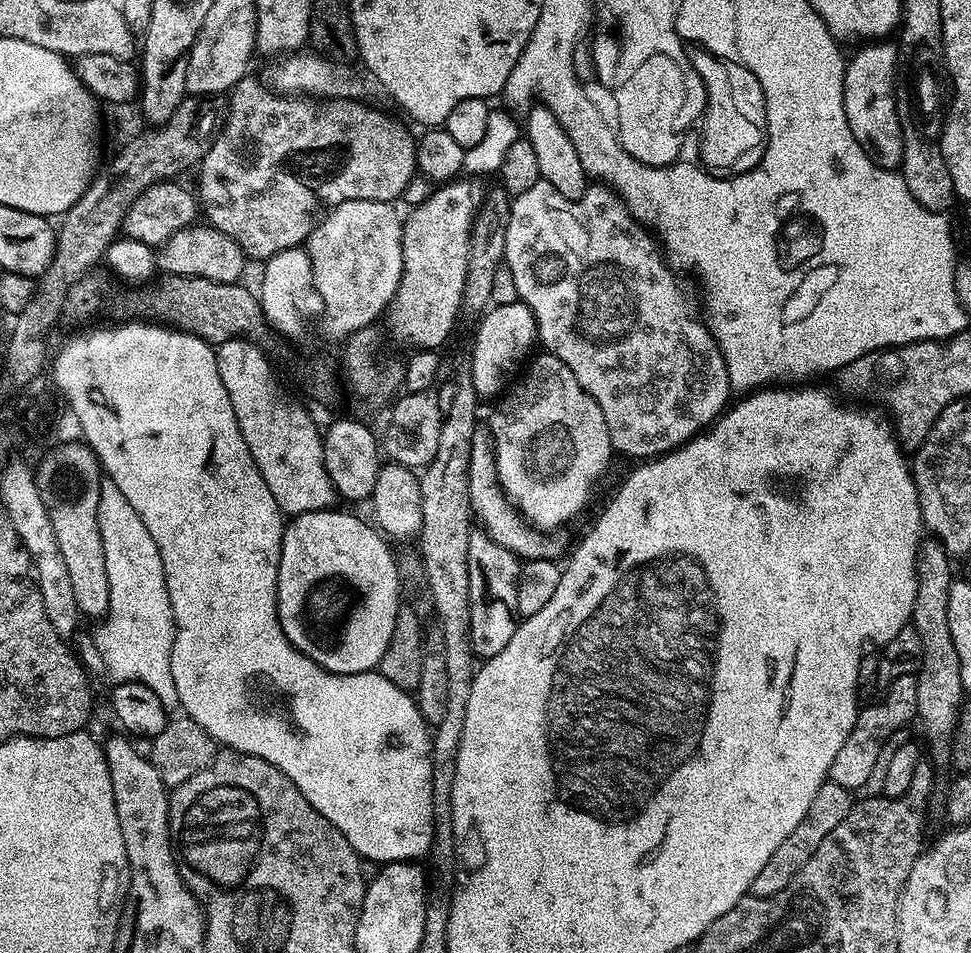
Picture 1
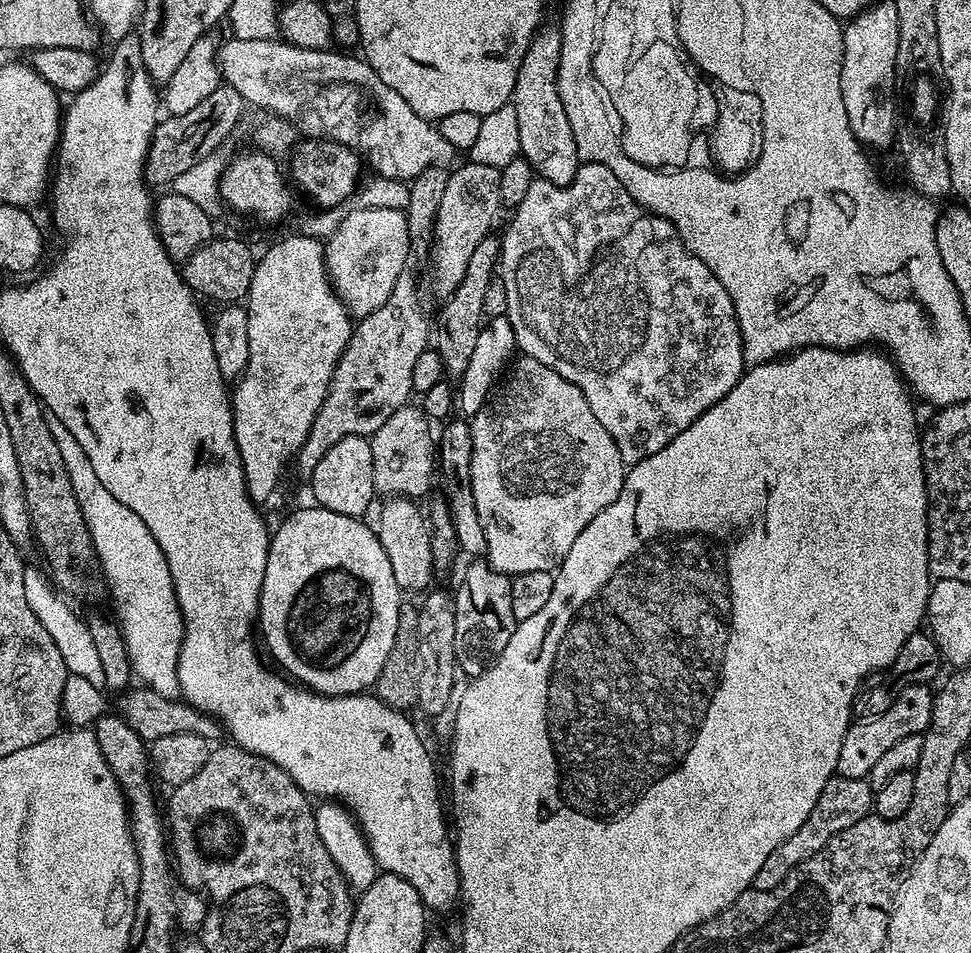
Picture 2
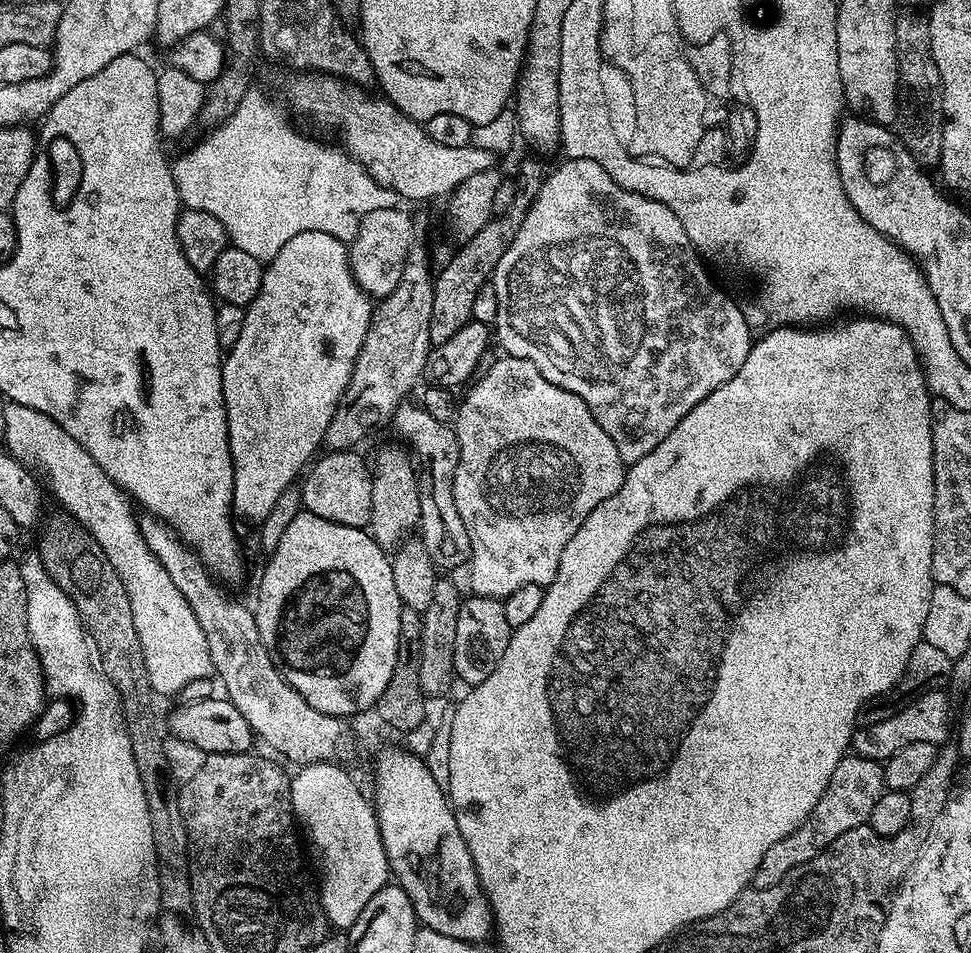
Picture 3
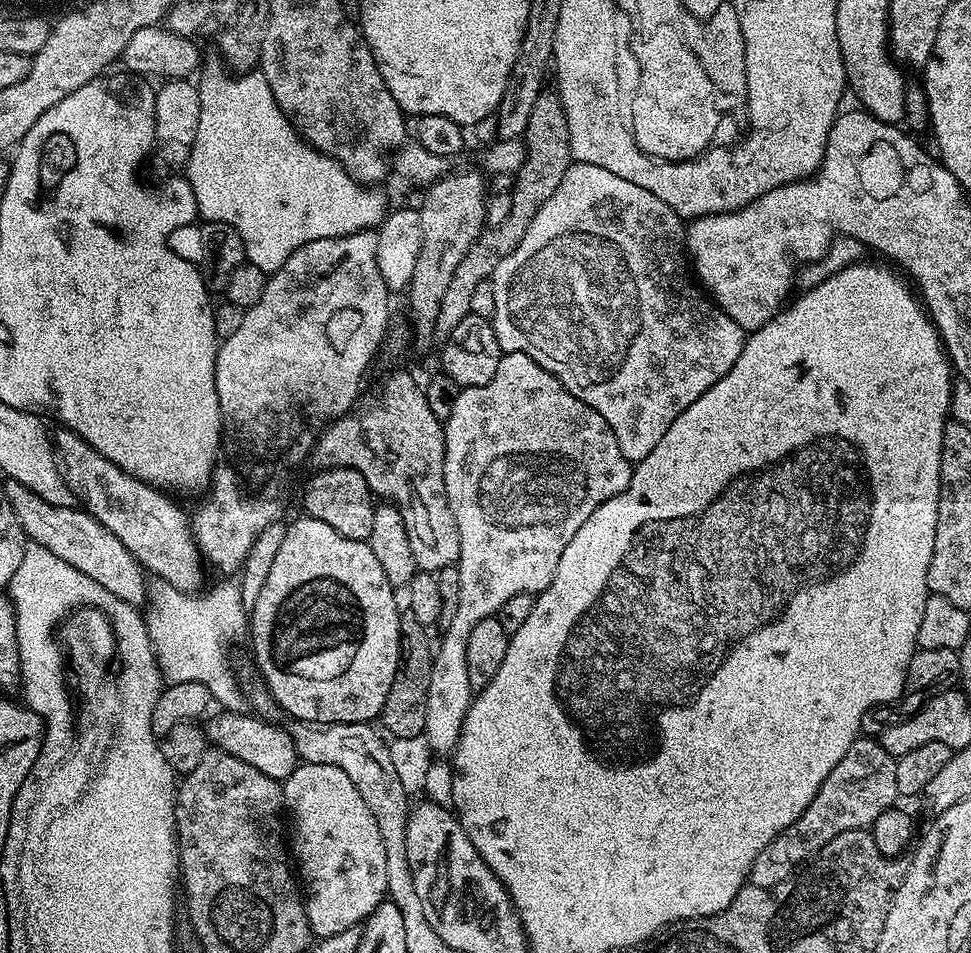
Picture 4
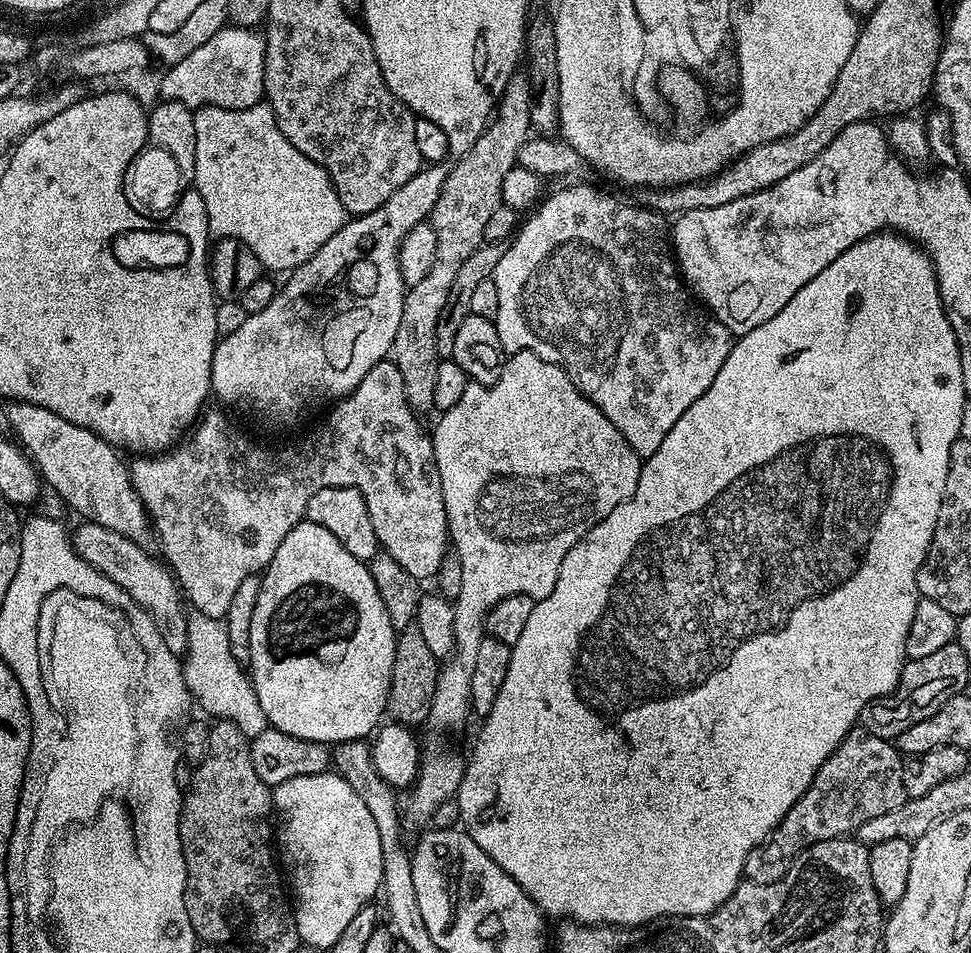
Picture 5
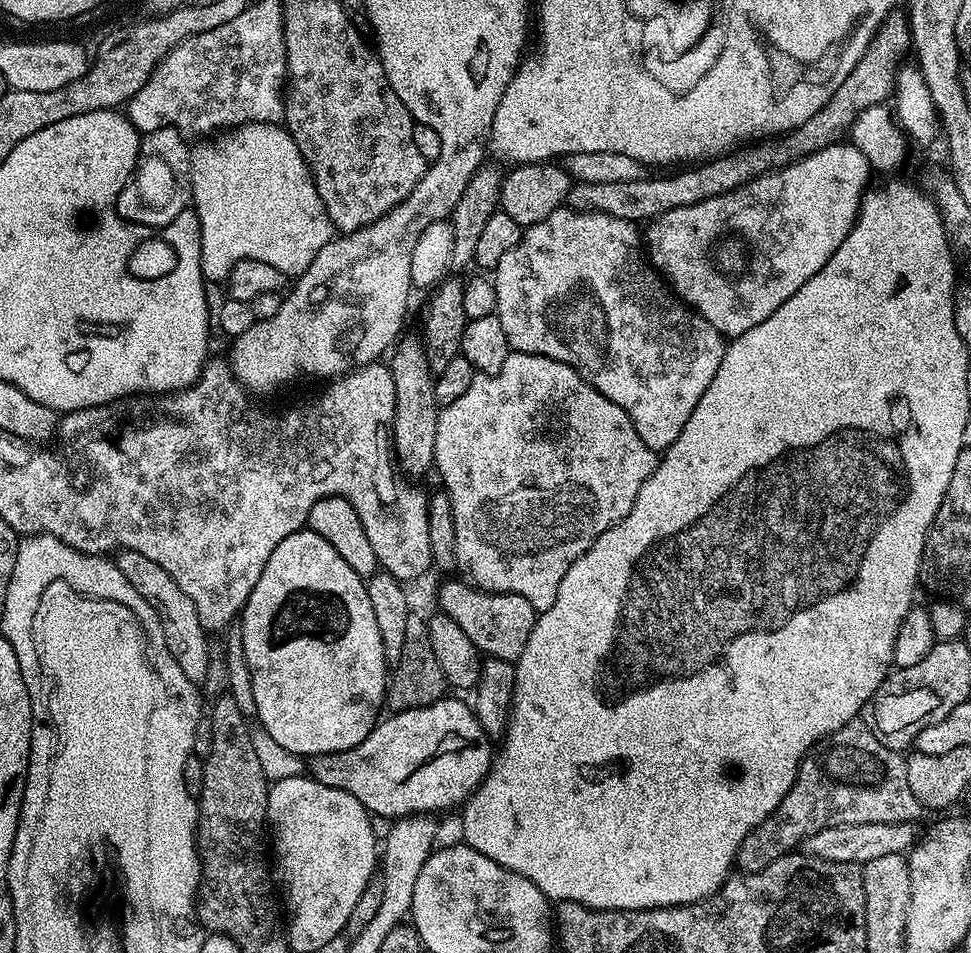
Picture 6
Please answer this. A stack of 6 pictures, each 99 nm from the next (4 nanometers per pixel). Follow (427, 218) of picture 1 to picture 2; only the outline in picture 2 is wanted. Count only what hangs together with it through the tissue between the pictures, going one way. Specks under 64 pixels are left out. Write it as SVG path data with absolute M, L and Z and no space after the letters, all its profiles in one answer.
M465 162L457 172L453 171L449 175L442 202L438 206L430 249L432 288L437 292L437 297L450 295L458 282L462 282L462 274L466 274L466 266L478 247L478 242L482 242L482 238L493 231L492 223L495 222L496 215L502 212L498 194L499 181L500 169L471 162Z

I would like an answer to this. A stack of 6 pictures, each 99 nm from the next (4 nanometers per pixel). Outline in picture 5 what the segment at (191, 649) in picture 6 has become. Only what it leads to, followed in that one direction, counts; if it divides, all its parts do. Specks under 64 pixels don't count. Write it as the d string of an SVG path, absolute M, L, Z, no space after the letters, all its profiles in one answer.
M80 522L76 532L71 533L72 549L83 560L90 562L94 570L102 570L110 582L118 582L120 592L128 595L141 609L141 613L151 616L156 627L155 635L176 656L183 657L188 650L188 617L185 601L182 599L180 585L172 575L168 566L148 553L149 549L142 544L135 544L130 538L118 534L114 530L106 530L106 526L98 526L91 522Z

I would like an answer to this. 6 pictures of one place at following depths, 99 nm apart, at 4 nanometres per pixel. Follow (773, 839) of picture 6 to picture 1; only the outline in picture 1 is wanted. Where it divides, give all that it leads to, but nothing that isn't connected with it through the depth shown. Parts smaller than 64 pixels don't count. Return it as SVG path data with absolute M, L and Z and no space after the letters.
M831 782L824 783L818 794L814 794L814 802L810 802L808 816L800 823L798 830L794 830L794 834L790 834L790 838L786 838L786 842L778 846L770 862L766 862L766 866L762 866L762 871L758 873L758 878L754 878L750 889L751 895L773 896L778 894L778 890L786 890L794 874L798 874L798 870L811 858L814 850L822 846L822 838L826 838L826 834L830 834L830 830L834 830L834 826L838 826L838 822L842 822L846 814L850 814L854 803L852 796L853 793L847 788Z

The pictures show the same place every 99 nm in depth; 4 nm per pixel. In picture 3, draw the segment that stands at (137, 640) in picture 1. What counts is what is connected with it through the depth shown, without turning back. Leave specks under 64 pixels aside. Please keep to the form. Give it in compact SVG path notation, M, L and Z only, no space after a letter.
M11 402L3 406L5 408L2 419L6 424L6 430L2 434L2 440L8 455L15 458L19 464L27 464L33 470L41 468L44 471L53 494L60 499L61 506L69 512L67 515L91 534L94 542L102 546L102 554L106 554L110 566L118 570L118 578L122 578L122 586L126 586L126 598L130 598L130 614L134 614L134 630L142 646L142 658L148 675L149 688L157 697L172 696L195 680L204 680L208 675L211 677L214 669L210 650L206 646L206 634L202 626L198 626L198 618L194 618L192 604L186 602L186 598L182 598L182 590L174 586L174 581L171 580L170 574L166 574L162 562L158 562L150 546L146 546L140 533L137 513L132 513L125 493L121 492L118 485L104 473L102 466L98 466L98 462L94 462L94 458L90 458L90 454L86 454L86 450L78 446L78 442L74 442L74 438L70 438L70 434L66 434L66 430L62 430L58 422L54 422L54 418L30 406Z

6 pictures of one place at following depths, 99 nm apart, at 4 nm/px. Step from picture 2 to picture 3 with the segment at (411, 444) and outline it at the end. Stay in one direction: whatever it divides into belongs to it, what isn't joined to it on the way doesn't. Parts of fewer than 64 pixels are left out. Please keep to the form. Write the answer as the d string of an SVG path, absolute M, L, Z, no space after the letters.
M403 447L384 448L376 456L376 464L372 468L372 493L370 494L370 529L378 546L385 550L392 550L401 543L407 528L415 529L421 519L420 481L418 468L413 457Z

